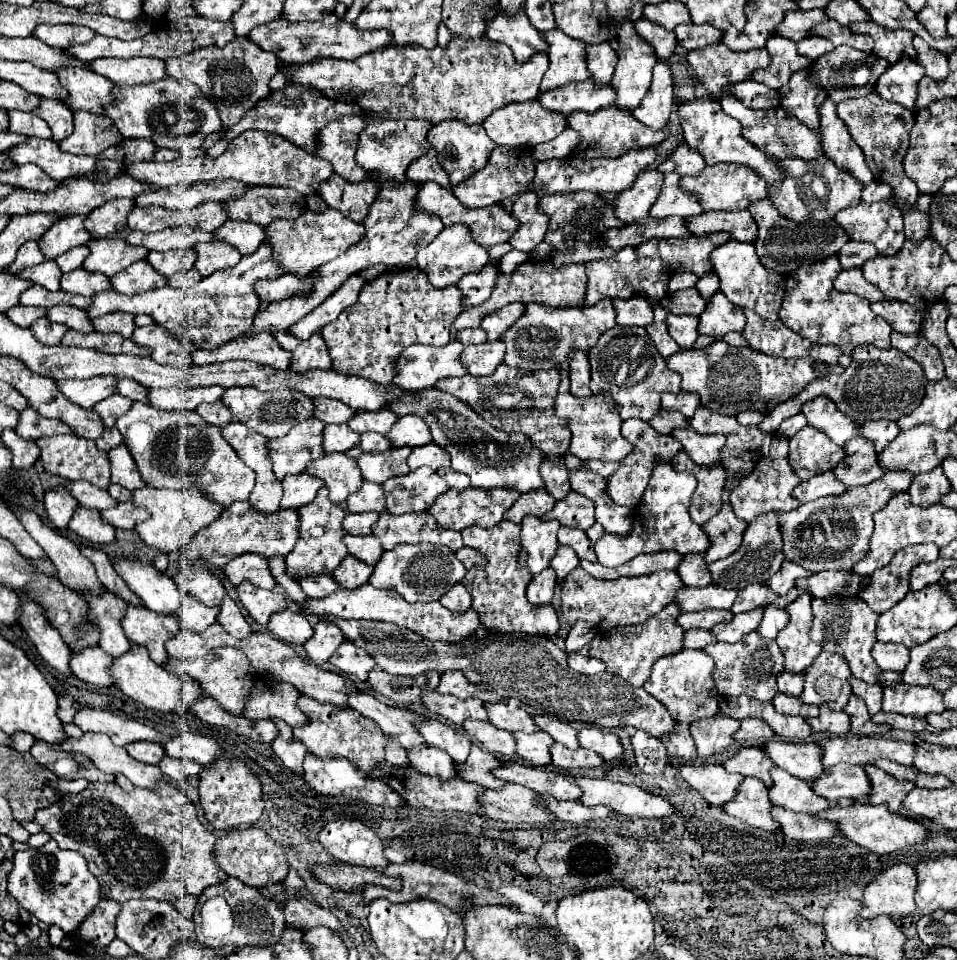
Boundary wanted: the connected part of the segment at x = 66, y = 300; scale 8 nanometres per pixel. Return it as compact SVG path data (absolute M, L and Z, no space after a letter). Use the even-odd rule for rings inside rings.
M32 285L30 289L26 289L20 295L20 305L36 305L36 307L54 307L54 305L76 305L78 309L88 309L88 305L92 303L92 297L84 297L84 295L70 295L64 291L48 291L42 289L40 285Z

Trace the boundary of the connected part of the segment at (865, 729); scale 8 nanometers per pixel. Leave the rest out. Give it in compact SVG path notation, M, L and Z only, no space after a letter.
M850 697L848 705L846 705L846 713L850 715L854 733L860 733L860 735L884 735L886 731L890 731L890 727L874 725L870 721L870 713L868 713L864 701L858 699L858 697Z

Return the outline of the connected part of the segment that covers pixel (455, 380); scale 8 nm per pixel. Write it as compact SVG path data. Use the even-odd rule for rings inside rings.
M500 365L492 375L474 377L466 373L462 377L446 377L440 379L434 387L454 395L466 405L472 405L472 409L476 409L476 413L480 413L480 417L484 417L484 421L488 421L494 429L528 435L532 445L544 457L550 455L562 457L570 445L570 431L566 427L566 421L554 415L554 397L558 385L560 385L558 371L526 371ZM548 415L552 415L552 421L548 419Z

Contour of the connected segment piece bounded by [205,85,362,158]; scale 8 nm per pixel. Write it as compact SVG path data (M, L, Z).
M288 85L282 91L274 91L270 93L264 101L258 101L256 107L252 107L248 113L244 113L244 117L229 129L225 136L217 141L212 147L205 151L205 154L211 158L221 155L228 144L236 135L248 131L248 129L258 129L258 131L268 131L268 133L276 133L282 135L284 139L292 141L294 145L300 145L302 149L306 149L308 153L314 151L314 141L316 141L316 133L328 125L330 121L348 115L348 113L358 113L362 115L362 111L346 101L332 101L328 99L324 93L318 93L316 89L306 89L302 85Z

